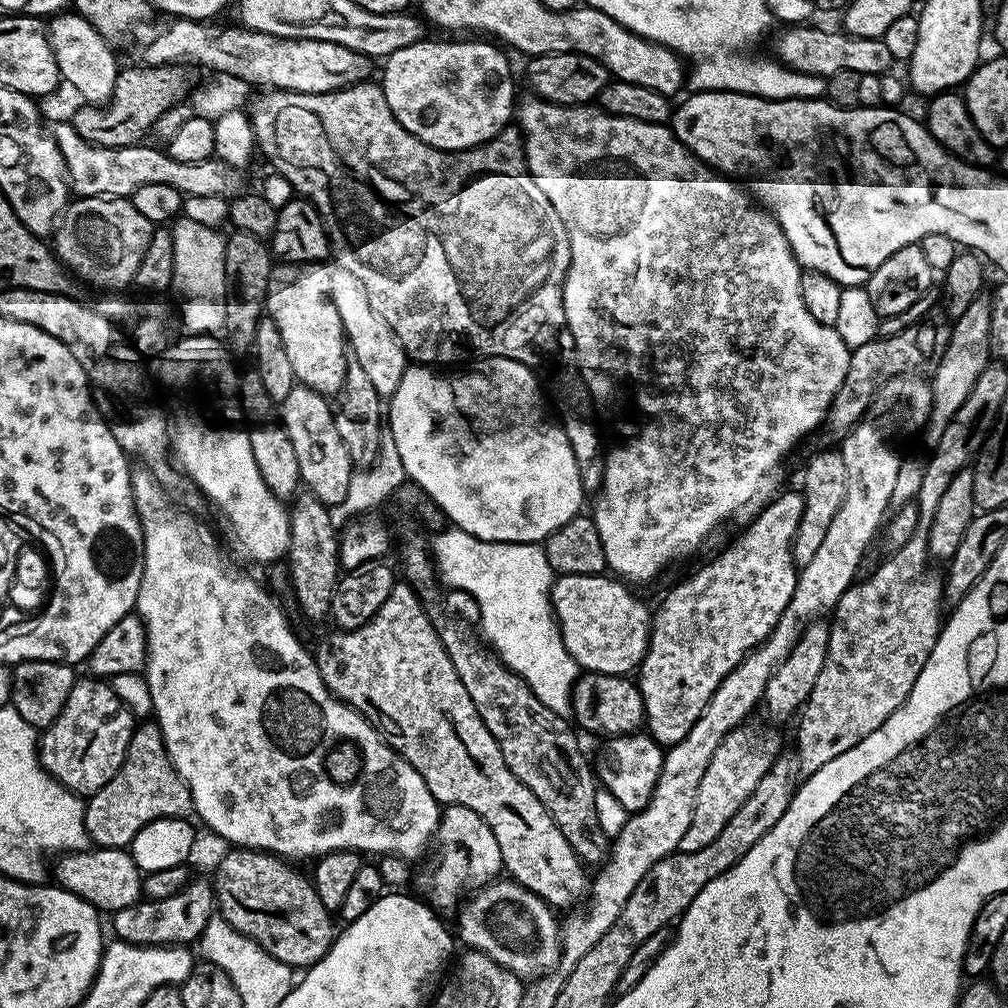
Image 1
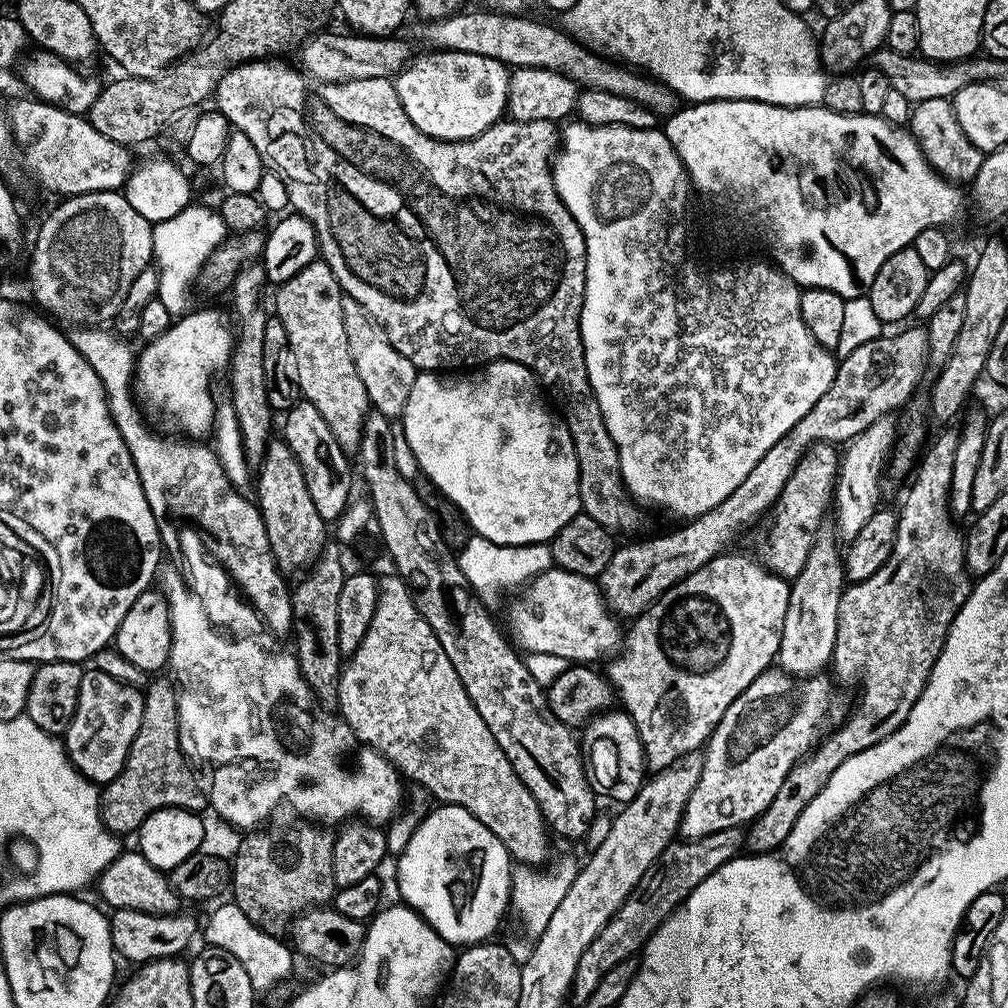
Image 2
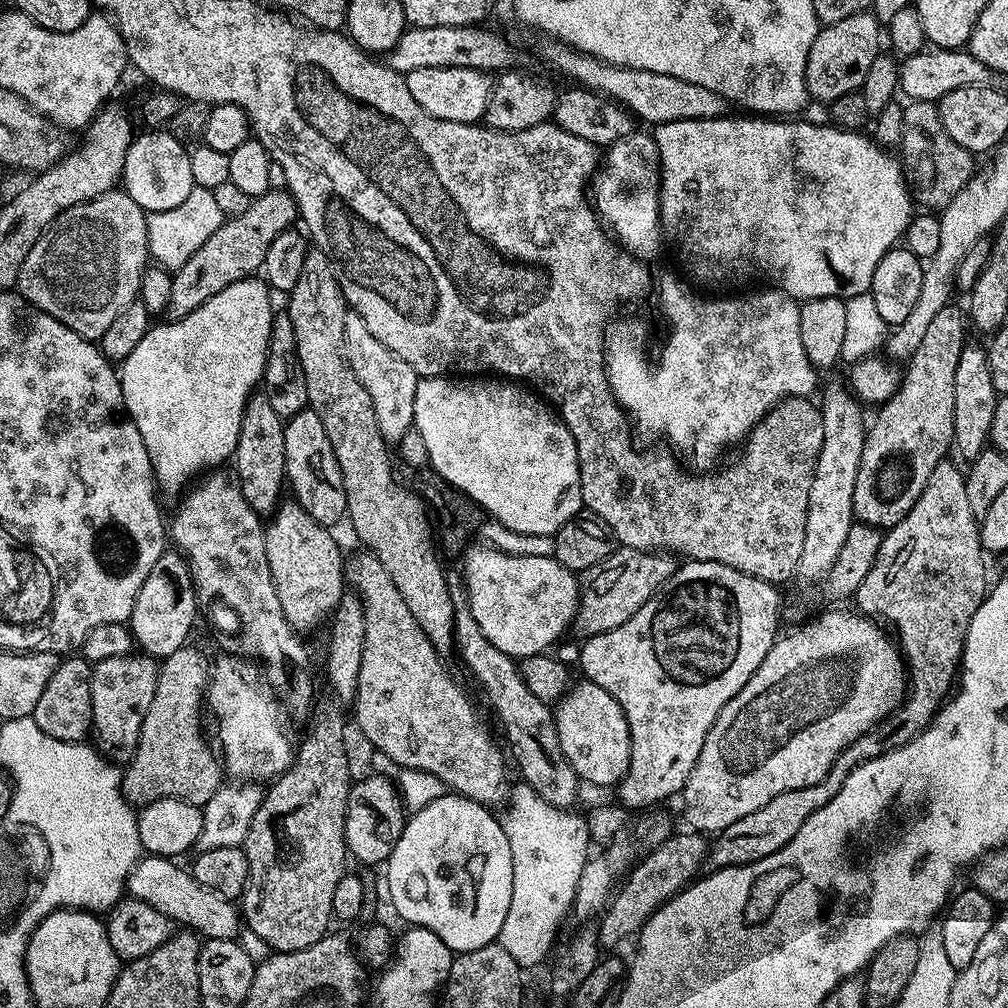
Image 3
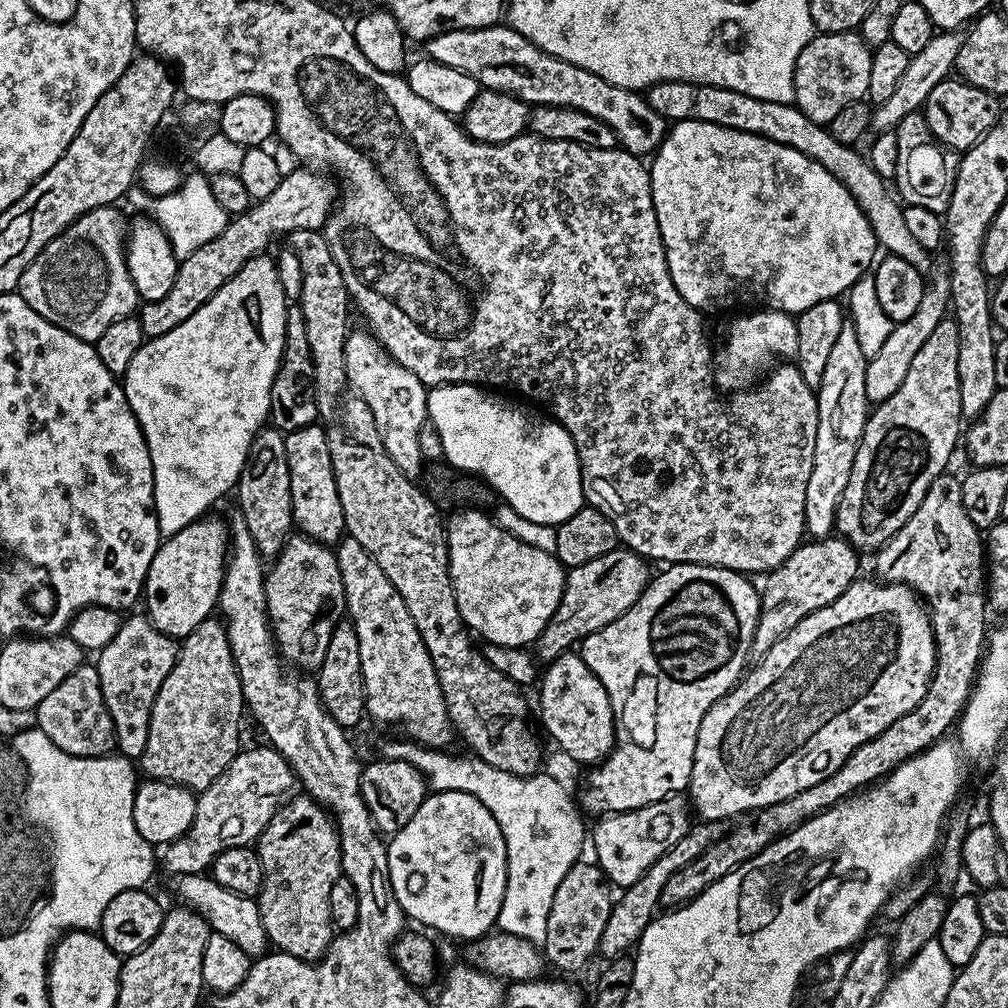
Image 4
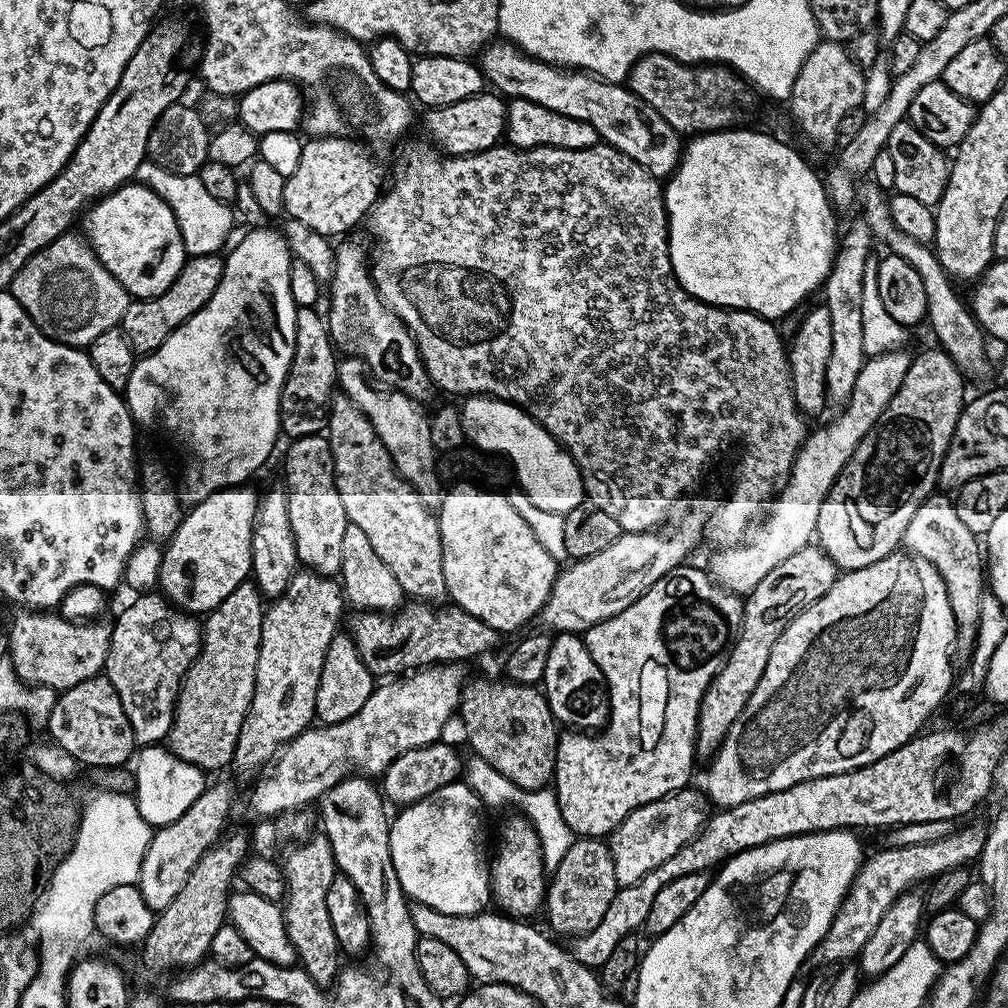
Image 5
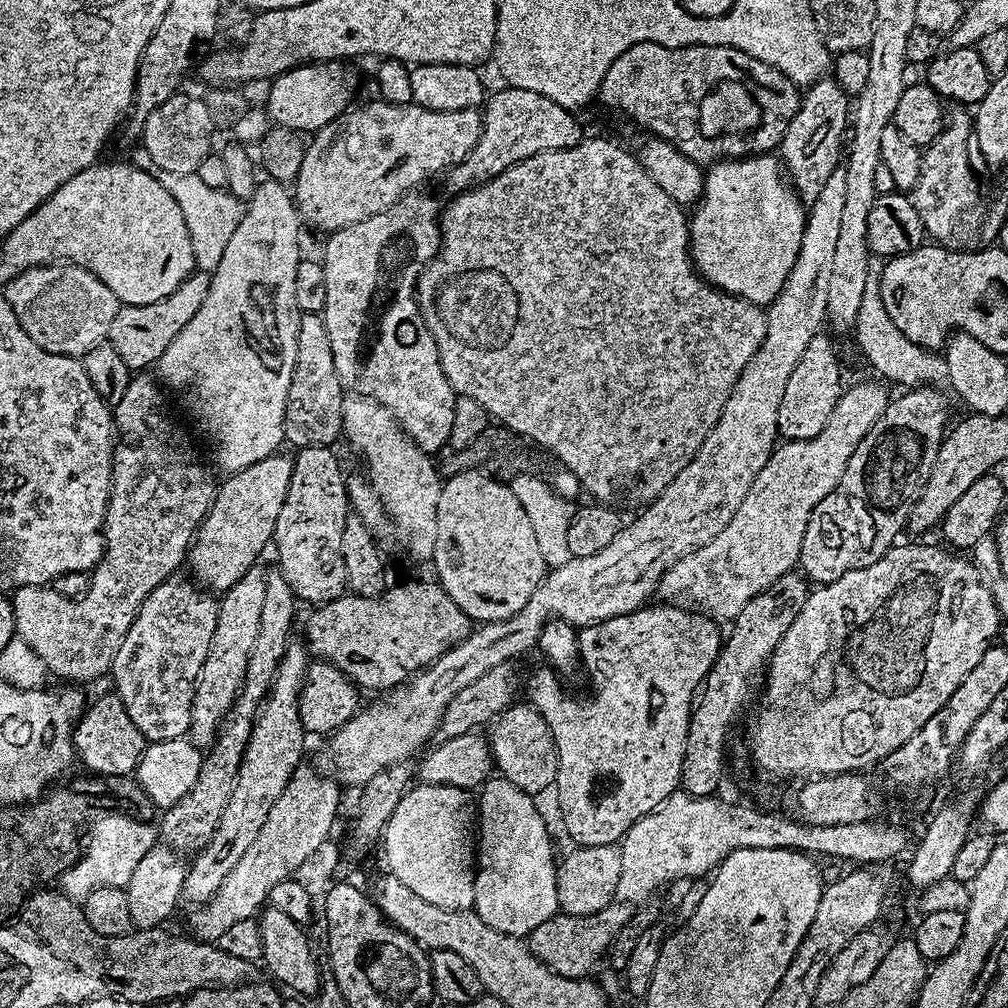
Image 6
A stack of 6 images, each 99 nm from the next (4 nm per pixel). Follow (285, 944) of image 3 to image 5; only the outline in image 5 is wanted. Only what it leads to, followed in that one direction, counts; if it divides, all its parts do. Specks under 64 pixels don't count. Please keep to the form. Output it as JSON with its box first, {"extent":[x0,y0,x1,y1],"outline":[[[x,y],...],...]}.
{"extent":[282,834,342,986],"outline":[[[323,834],[309,835],[307,840],[289,848],[292,849],[289,850],[288,857],[282,860],[286,889],[286,895],[282,901],[282,911],[286,934],[290,934],[290,942],[296,951],[299,967],[303,968],[306,974],[310,974],[310,978],[316,984],[331,986],[336,983],[342,967],[340,943],[334,934],[334,926],[330,922],[330,910],[326,910],[326,890],[330,890],[330,882],[334,882],[334,878],[338,874],[336,859],[332,857],[332,847],[328,837]]]}

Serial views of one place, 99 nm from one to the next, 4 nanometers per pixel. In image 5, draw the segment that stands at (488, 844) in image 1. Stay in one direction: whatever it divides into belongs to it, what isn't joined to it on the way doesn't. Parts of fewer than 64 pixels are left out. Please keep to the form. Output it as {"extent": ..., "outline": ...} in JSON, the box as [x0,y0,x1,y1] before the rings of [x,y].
{"extent":[388,782,492,916],"outline":[[[464,782],[455,784],[447,784],[438,790],[434,790],[434,794],[430,794],[426,798],[422,798],[418,802],[401,807],[400,812],[391,821],[388,833],[390,834],[390,854],[394,862],[394,870],[398,874],[398,882],[402,886],[404,895],[409,901],[417,904],[425,904],[434,910],[442,910],[442,914],[454,914],[455,916],[477,916],[478,913],[485,911],[489,907],[492,900],[492,873],[490,871],[490,852],[484,849],[484,820],[480,817],[482,811],[482,803],[479,797],[468,788]]]}

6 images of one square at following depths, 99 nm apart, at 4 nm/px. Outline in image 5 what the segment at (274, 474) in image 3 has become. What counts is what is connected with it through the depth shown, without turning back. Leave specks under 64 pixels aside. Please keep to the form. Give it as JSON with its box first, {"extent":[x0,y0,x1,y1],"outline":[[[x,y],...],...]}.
{"extent":[250,487,301,601],"outline":[[[283,487],[272,488],[260,496],[260,505],[254,518],[254,534],[250,538],[252,559],[251,583],[260,589],[261,596],[269,601],[277,600],[290,586],[301,567],[298,550],[294,546],[294,530],[290,530],[288,494]]]}

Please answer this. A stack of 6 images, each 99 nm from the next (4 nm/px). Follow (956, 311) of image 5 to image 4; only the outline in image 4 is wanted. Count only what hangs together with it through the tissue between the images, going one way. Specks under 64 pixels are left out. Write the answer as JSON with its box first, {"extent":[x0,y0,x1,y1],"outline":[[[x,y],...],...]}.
{"extent":[646,80,933,274],"outline":[[[664,80],[660,84],[653,84],[647,89],[646,99],[665,121],[710,122],[730,130],[742,130],[746,134],[761,136],[806,154],[814,162],[826,166],[826,170],[830,170],[830,174],[834,174],[834,178],[838,178],[838,182],[850,190],[854,202],[858,202],[862,214],[870,222],[877,245],[887,255],[910,262],[910,266],[922,274],[931,269],[933,257],[910,234],[910,229],[906,227],[904,208],[893,189],[873,170],[861,153],[860,156],[856,153],[857,149],[853,145],[838,142],[838,138],[830,135],[827,127],[806,118],[806,114],[802,114],[795,103],[766,102],[762,98],[750,98],[750,94],[742,94],[738,90],[709,84],[691,84],[685,80]]]}

